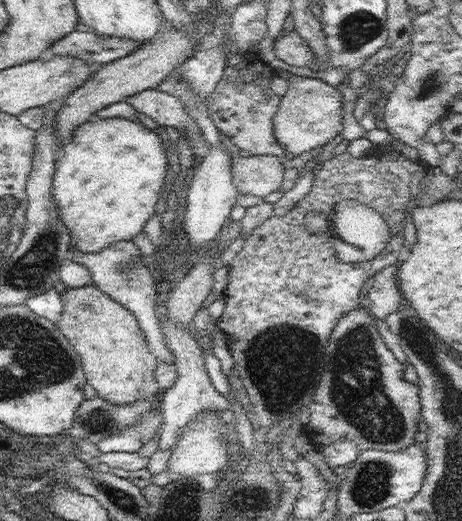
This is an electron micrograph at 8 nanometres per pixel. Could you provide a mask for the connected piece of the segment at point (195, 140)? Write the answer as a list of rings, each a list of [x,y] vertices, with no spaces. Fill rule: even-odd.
[[[145,89],[132,94],[125,100],[160,126],[170,131],[182,130],[187,134],[187,142],[198,162],[209,156],[211,148],[205,143],[202,131],[195,125],[194,118],[187,115],[182,102],[173,94],[157,89]]]

